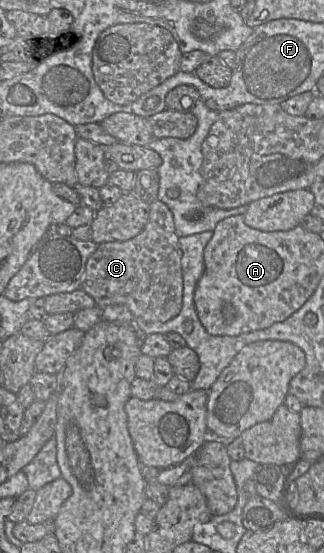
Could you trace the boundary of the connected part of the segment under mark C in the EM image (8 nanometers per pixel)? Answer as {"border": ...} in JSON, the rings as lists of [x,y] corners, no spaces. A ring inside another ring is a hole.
{"border":[[[156,199],[150,203],[148,221],[139,234],[126,241],[110,241],[97,245],[95,252],[86,262],[81,289],[89,294],[100,307],[126,305],[135,319],[166,322],[174,318],[181,311],[183,298],[182,250],[178,239],[171,210]]]}

